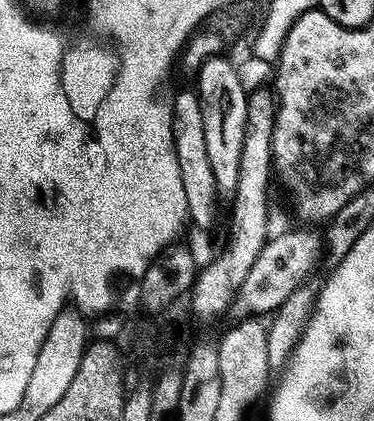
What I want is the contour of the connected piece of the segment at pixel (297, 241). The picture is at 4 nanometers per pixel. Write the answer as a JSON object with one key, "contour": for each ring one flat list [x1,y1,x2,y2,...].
{"contour":[[299,229,303,231,287,231,279,234,277,237,272,236,266,245,264,245,261,253,258,254,257,260,249,269,248,276,242,282,242,289,238,291,231,307,228,311,228,318,234,322,239,322,242,319,248,318,250,315,262,315,261,313,272,314,277,310,285,299,291,295,294,289,298,288,301,282,314,267,319,253,323,251,323,241,319,235,315,235,309,229]]}

